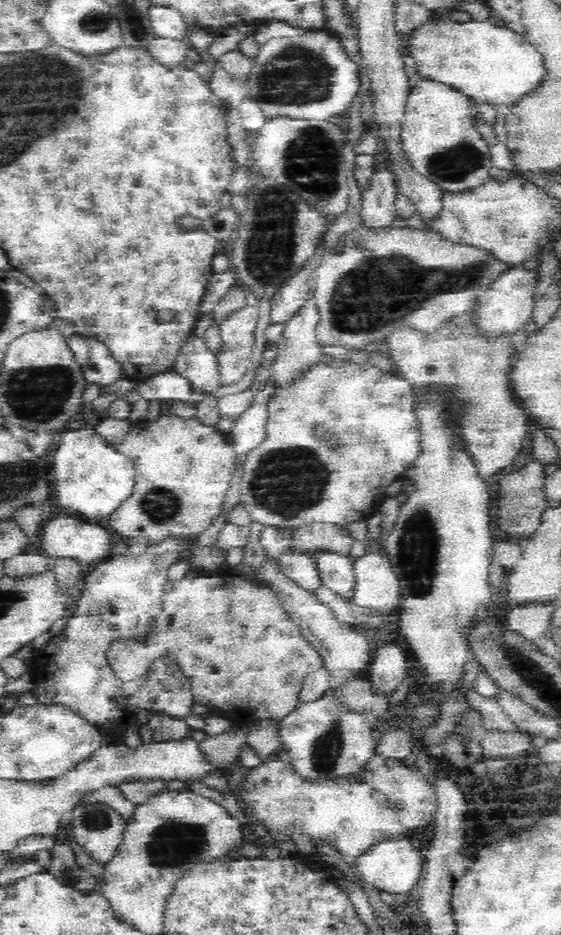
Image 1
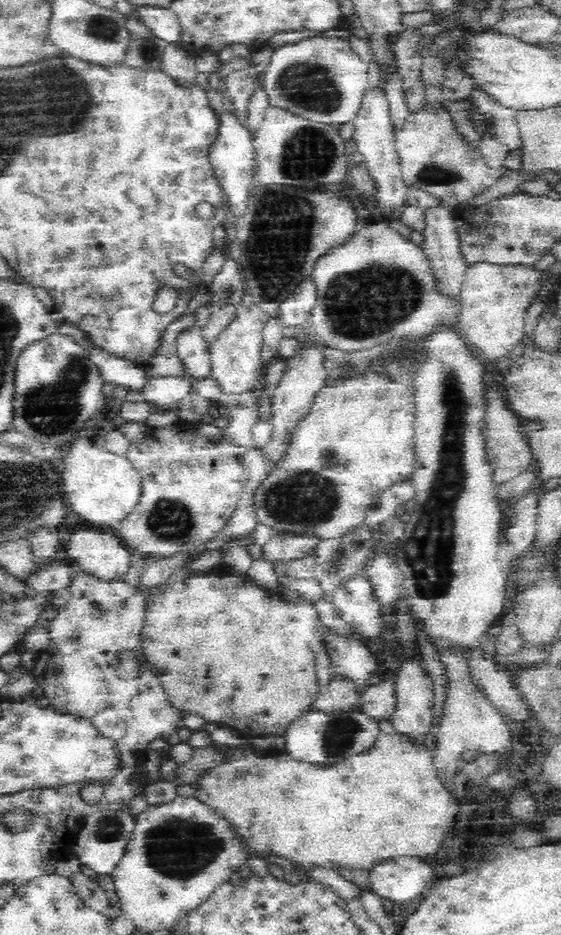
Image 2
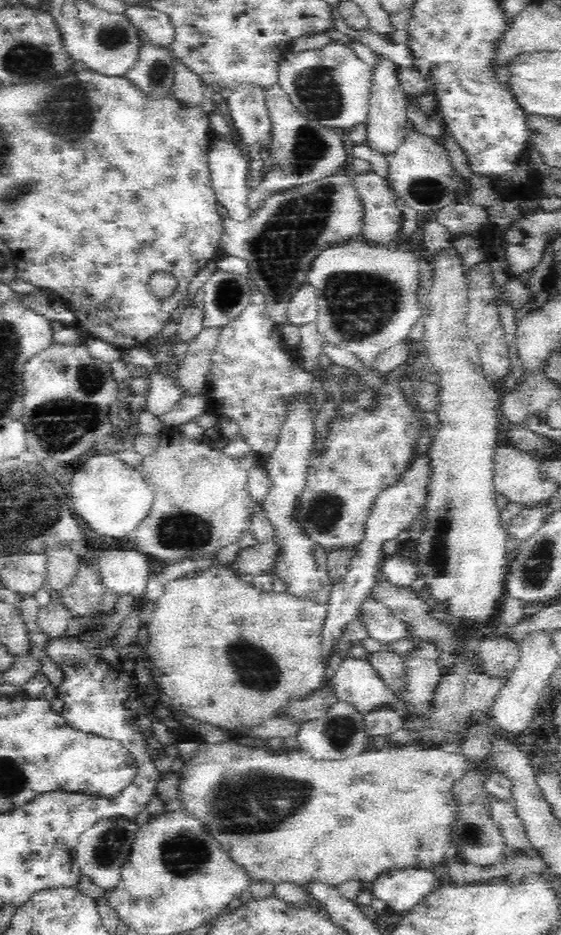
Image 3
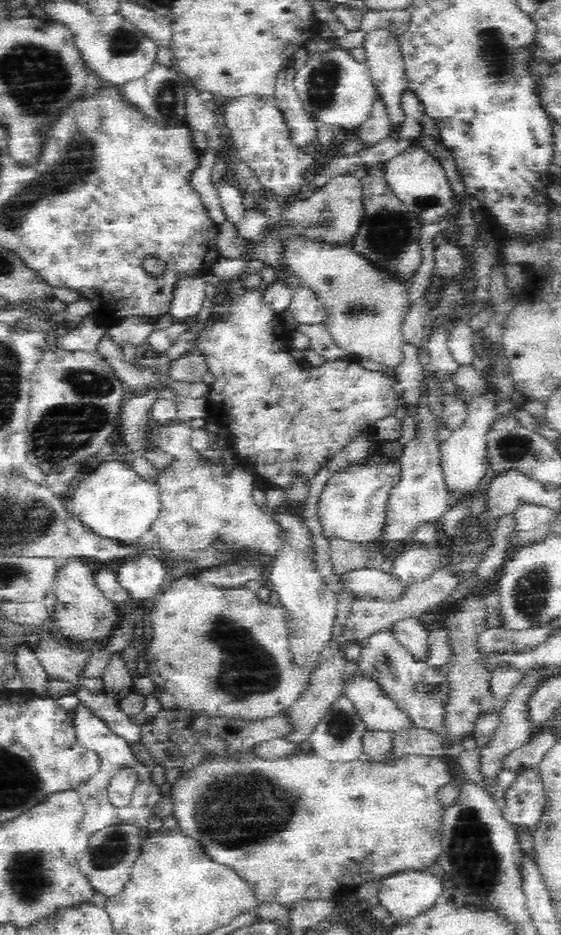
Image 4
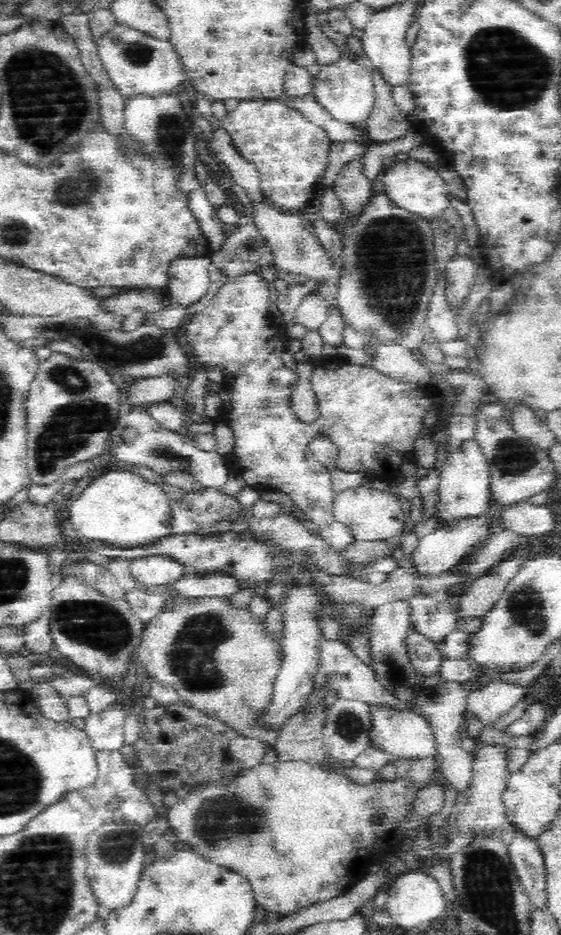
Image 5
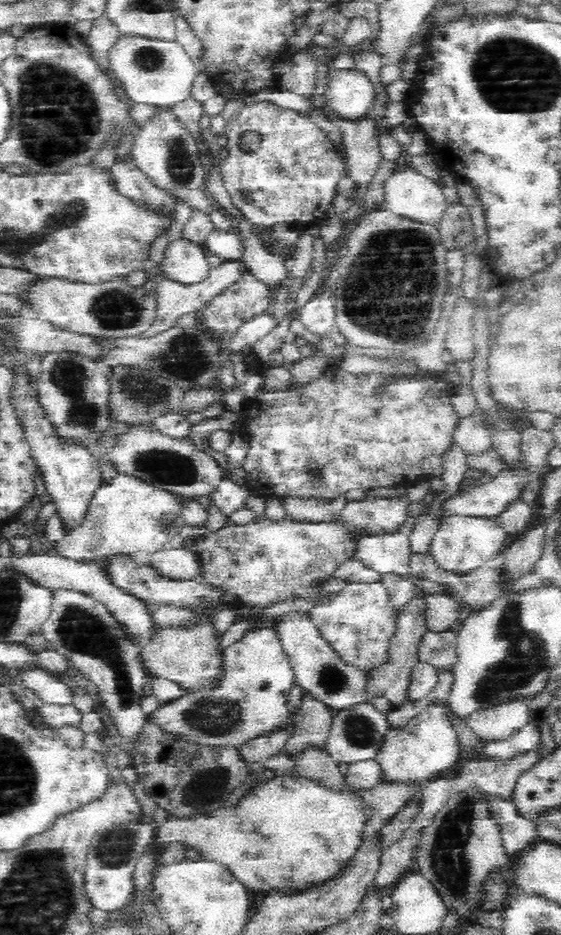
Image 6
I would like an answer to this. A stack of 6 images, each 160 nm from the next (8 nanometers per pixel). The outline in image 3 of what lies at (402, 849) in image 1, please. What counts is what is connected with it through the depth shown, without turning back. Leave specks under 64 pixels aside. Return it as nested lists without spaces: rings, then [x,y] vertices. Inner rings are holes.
[[[396,867],[384,871],[372,885],[374,897],[384,900],[389,910],[405,914],[435,889],[436,876],[430,869]]]

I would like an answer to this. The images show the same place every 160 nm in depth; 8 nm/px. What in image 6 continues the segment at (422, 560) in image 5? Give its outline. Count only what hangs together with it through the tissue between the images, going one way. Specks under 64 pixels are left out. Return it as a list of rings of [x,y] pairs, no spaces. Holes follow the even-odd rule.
[[[444,514],[427,553],[432,557],[433,563],[444,570],[462,574],[469,573],[482,566],[495,563],[501,556],[502,551],[500,549],[504,546],[507,535],[507,532],[497,523],[496,518]]]

